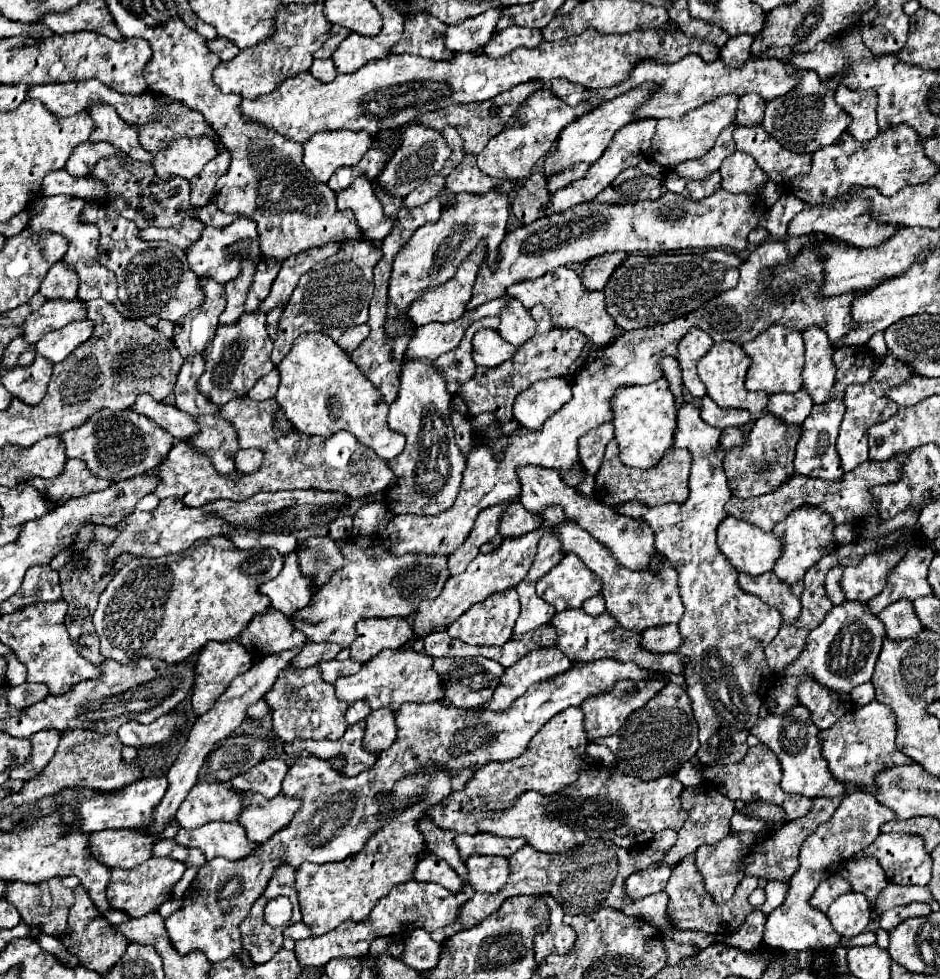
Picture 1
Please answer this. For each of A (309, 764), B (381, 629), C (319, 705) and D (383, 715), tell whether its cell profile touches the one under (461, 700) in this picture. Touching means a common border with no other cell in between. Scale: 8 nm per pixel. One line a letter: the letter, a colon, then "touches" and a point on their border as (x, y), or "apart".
A: touches (460, 707)
B: apart
C: apart
D: apart

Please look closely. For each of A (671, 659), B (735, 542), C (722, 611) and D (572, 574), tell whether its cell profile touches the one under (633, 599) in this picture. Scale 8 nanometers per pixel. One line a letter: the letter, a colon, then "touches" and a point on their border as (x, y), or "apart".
A: touches (619, 624)
B: apart
C: touches (677, 584)
D: touches (588, 568)

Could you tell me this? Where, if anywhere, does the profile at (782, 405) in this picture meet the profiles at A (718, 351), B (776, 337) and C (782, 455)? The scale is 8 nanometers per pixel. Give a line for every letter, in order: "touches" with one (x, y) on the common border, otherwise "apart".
A: touches (767, 402)
B: touches (785, 392)
C: touches (782, 420)

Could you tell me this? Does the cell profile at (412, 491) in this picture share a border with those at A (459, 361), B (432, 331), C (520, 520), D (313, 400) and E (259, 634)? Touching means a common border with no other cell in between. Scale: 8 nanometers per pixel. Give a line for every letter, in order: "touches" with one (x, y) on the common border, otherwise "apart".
A: touches (443, 377)
B: touches (419, 358)
C: apart
D: touches (396, 432)
E: apart

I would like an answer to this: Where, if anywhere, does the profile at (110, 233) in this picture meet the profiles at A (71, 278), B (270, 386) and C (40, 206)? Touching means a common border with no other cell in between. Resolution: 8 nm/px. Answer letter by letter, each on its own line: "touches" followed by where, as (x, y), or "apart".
A: apart
B: apart
C: touches (98, 251)

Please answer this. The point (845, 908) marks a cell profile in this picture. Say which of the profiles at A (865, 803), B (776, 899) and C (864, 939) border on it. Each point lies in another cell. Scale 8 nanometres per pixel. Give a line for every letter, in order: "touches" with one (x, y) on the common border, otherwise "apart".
A: touches (832, 925)
B: apart
C: touches (852, 936)

